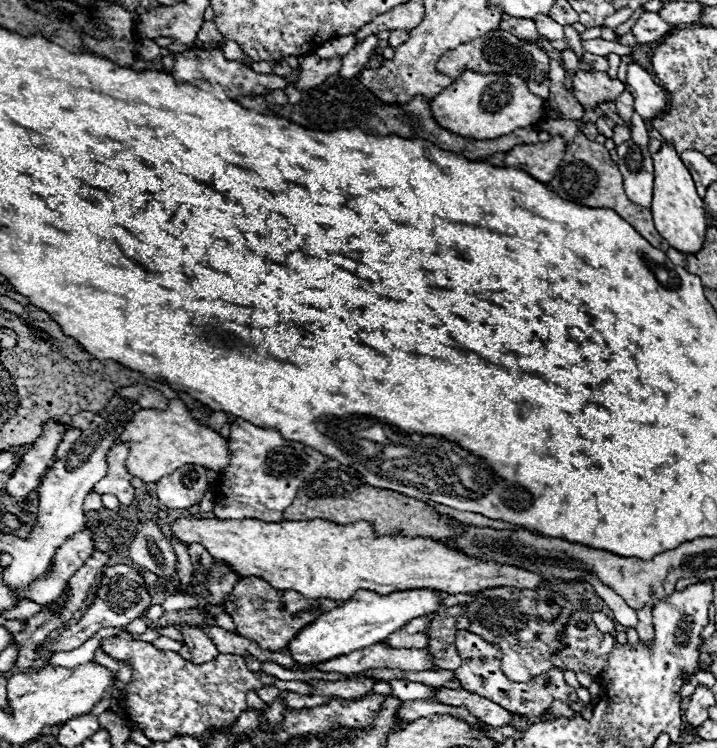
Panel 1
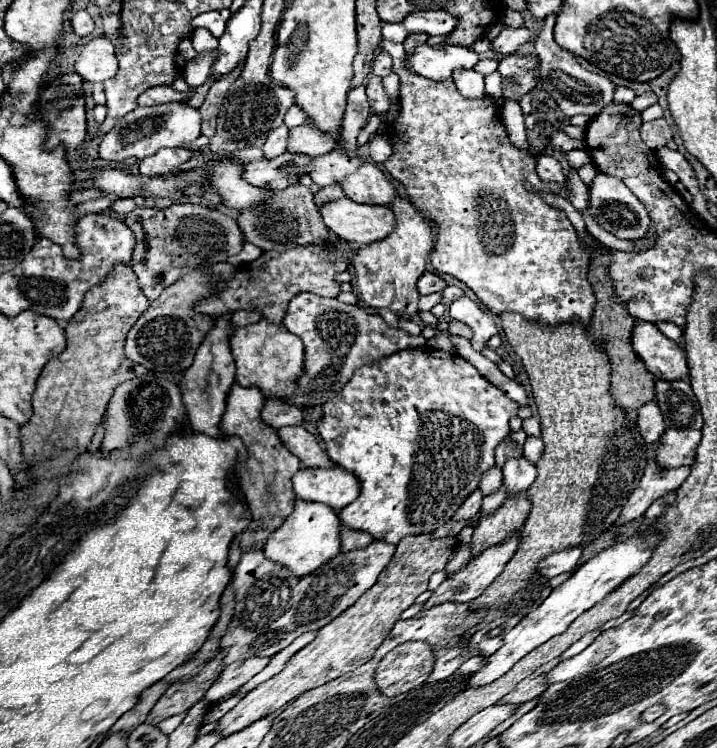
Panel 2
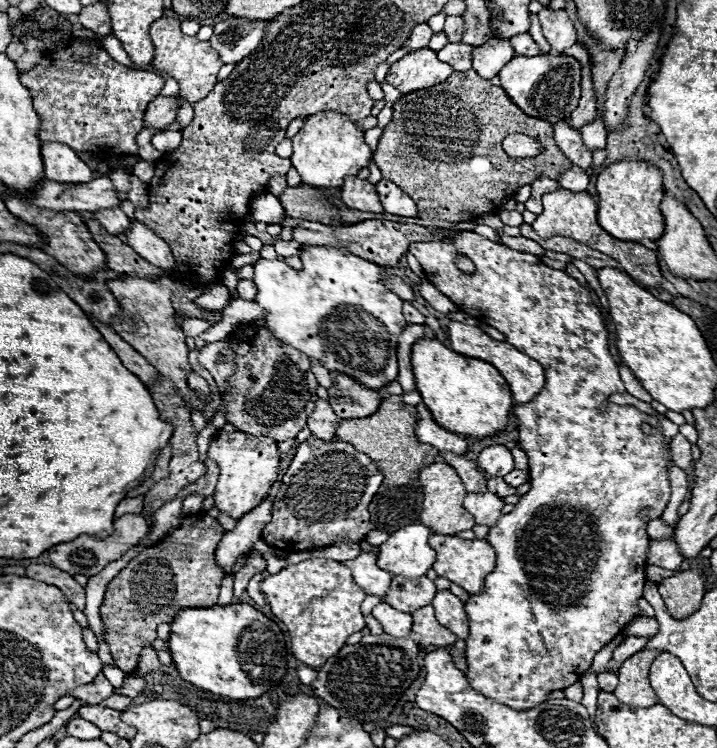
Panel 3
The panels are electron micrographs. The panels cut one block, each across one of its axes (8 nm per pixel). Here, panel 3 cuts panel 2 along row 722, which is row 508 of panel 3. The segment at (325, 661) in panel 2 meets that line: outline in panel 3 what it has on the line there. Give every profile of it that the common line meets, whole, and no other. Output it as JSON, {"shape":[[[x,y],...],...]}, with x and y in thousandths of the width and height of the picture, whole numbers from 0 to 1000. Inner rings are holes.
{"shape":[[[304,578],[290,599],[290,612],[301,618],[307,636],[298,652],[301,679],[324,693],[340,690],[349,684],[363,668],[371,666],[382,642],[388,639],[391,607],[385,591],[374,583],[349,583],[338,578]]]}

